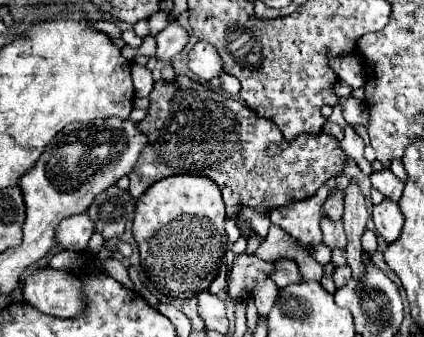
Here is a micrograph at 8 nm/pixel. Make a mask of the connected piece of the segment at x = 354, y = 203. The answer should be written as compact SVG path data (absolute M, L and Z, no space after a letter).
M350 183L346 189L346 209L344 209L344 231L348 237L348 265L352 267L352 277L362 279L364 275L364 265L362 265L362 245L360 245L360 237L366 229L366 221L368 221L368 211L364 205L364 195L360 191L360 187L356 183Z

